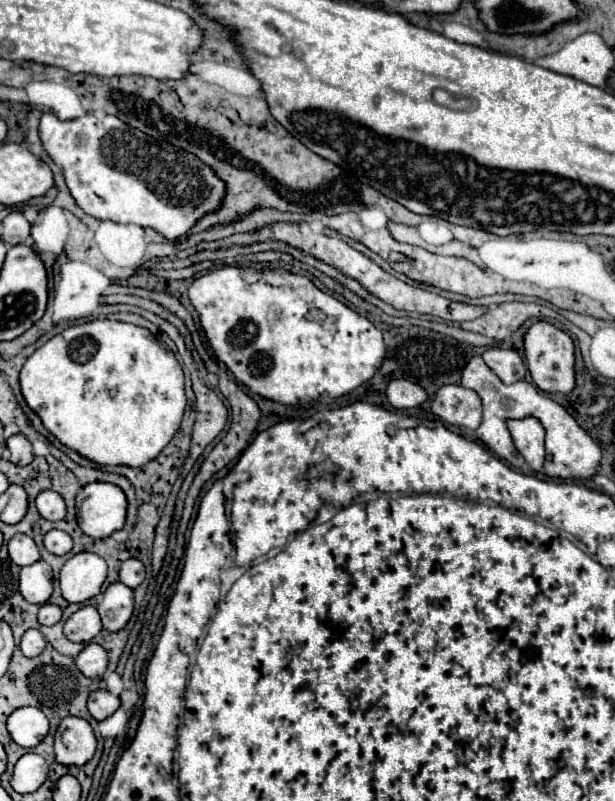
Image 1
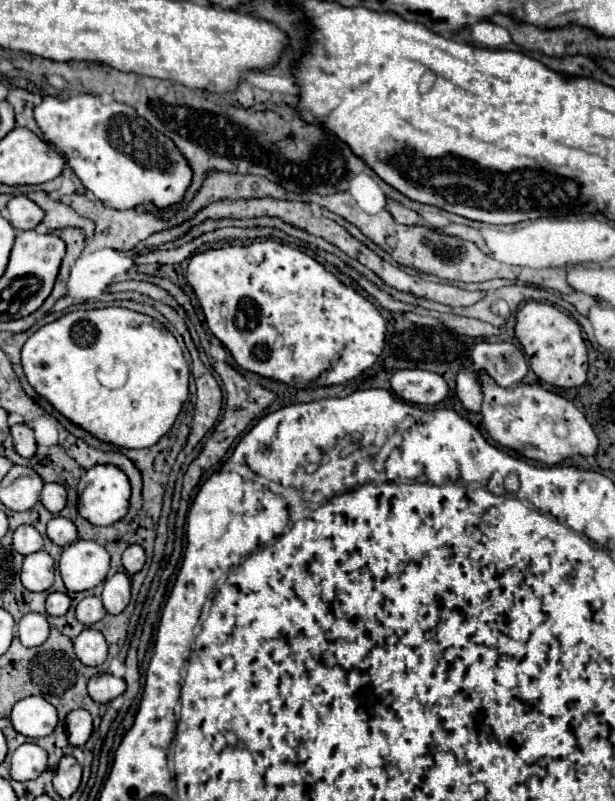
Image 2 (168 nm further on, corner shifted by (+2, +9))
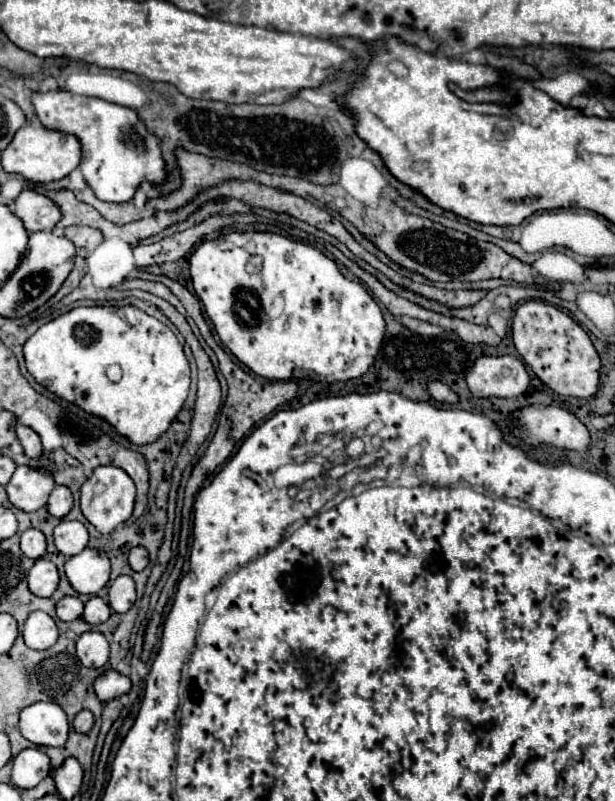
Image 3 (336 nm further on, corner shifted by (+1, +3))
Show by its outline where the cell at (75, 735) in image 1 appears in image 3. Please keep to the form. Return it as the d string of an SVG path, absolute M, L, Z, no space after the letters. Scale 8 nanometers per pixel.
M81 710L81 712L75 716L75 720L73 720L73 728L75 728L77 732L81 732L81 734L89 732L91 726L93 726L93 714L91 714L89 710Z

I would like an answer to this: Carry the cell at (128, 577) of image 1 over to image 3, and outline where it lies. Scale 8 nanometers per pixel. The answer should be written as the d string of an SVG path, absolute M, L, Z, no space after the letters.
M143 546L131 548L131 552L129 552L129 566L139 572L139 570L143 570L147 564L149 564L149 554L147 554L147 550L145 550Z

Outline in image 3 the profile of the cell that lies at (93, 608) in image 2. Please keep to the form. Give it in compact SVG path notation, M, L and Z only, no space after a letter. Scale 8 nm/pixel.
M93 596L87 604L85 604L85 610L83 610L83 620L89 622L89 624L103 624L107 618L111 616L111 606L99 598L99 596Z

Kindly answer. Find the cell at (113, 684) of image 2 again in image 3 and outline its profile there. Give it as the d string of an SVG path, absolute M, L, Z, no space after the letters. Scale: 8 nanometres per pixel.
M107 670L101 676L97 676L97 680L95 680L95 692L97 692L101 702L113 700L117 696L123 696L129 690L131 690L129 676L123 676L117 670Z

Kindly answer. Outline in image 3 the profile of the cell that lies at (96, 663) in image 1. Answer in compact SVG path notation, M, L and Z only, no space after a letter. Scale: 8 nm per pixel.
M85 632L77 638L77 656L87 668L101 668L109 660L109 642L101 632Z

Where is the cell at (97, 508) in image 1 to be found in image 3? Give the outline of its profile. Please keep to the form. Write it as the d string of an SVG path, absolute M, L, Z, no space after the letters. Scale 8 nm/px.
M99 466L81 486L81 510L83 516L101 532L109 534L115 526L123 524L133 514L135 502L135 484L129 474L117 466Z

